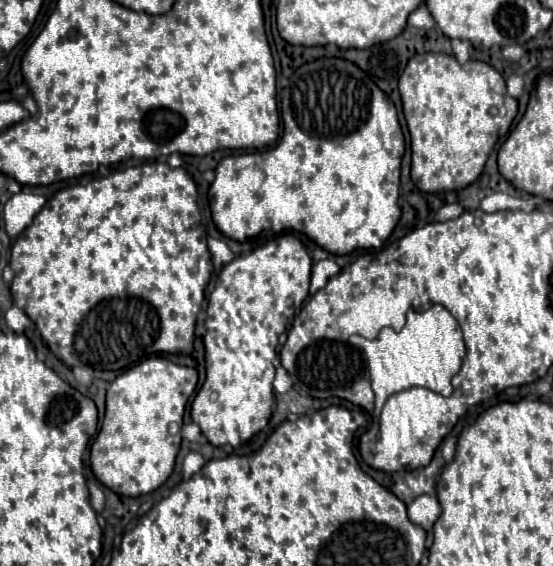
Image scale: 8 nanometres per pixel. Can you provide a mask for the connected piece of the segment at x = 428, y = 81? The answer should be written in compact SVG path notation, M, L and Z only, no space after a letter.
M430 52L414 56L406 66L406 72L402 72L400 76L398 90L402 96L402 108L412 138L412 182L416 184L416 188L428 194L462 190L470 186L482 174L496 140L508 134L518 114L518 102L508 94L506 80L502 78L502 74L490 64L478 60L458 64L456 58L448 54Z

